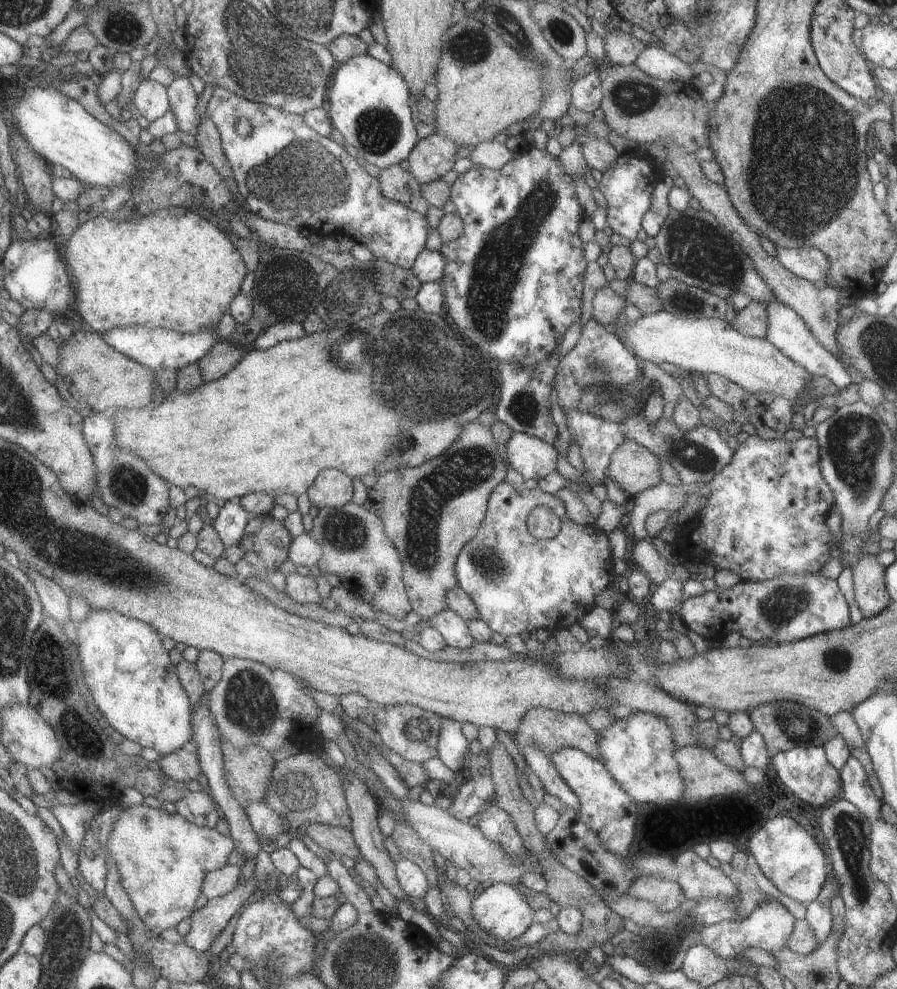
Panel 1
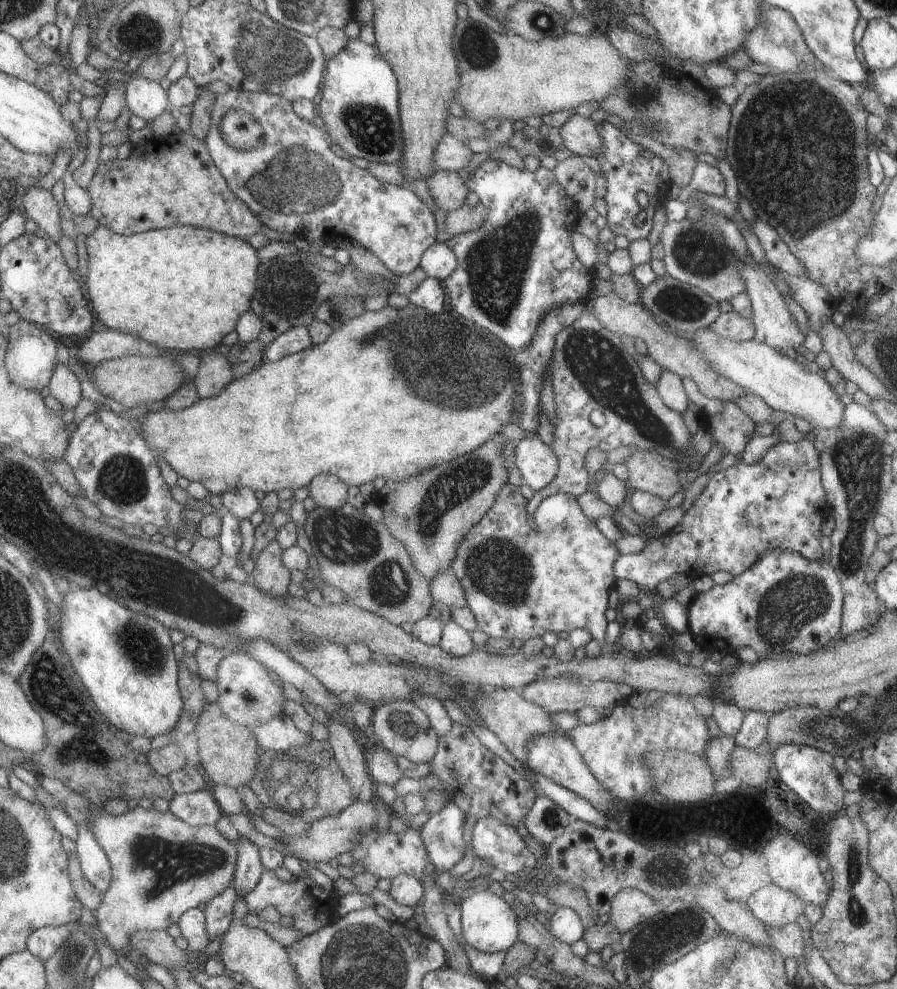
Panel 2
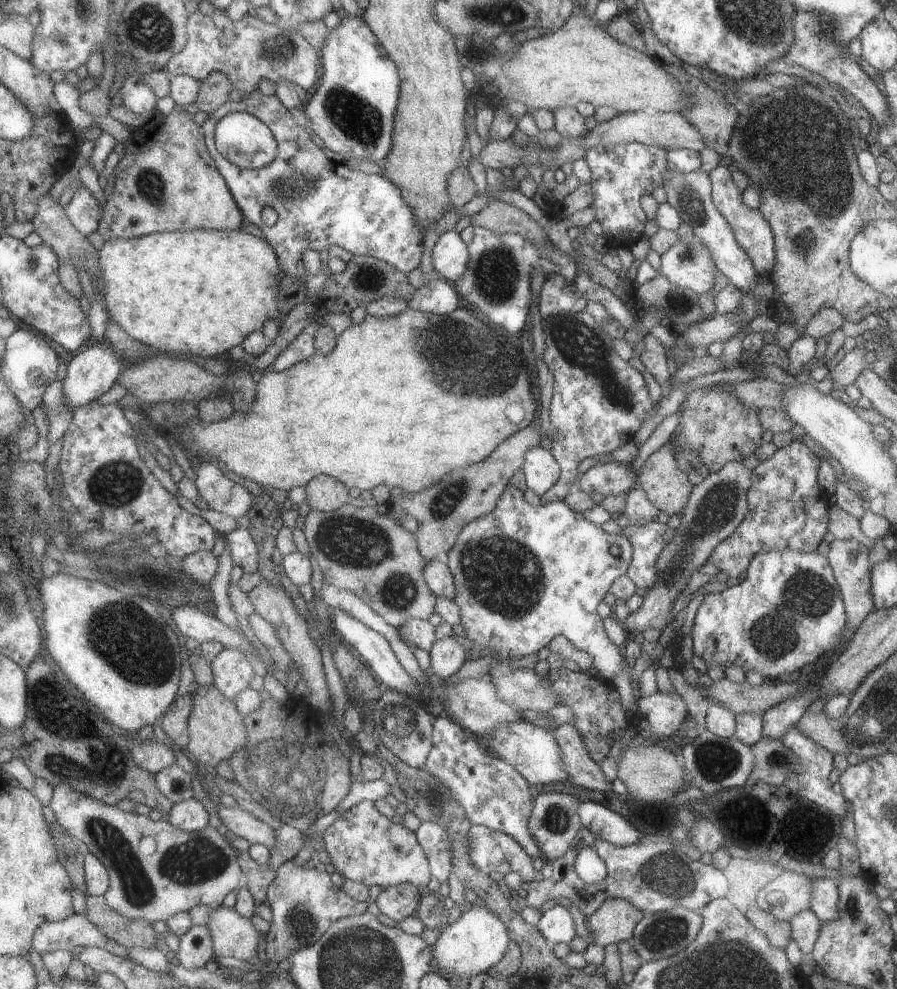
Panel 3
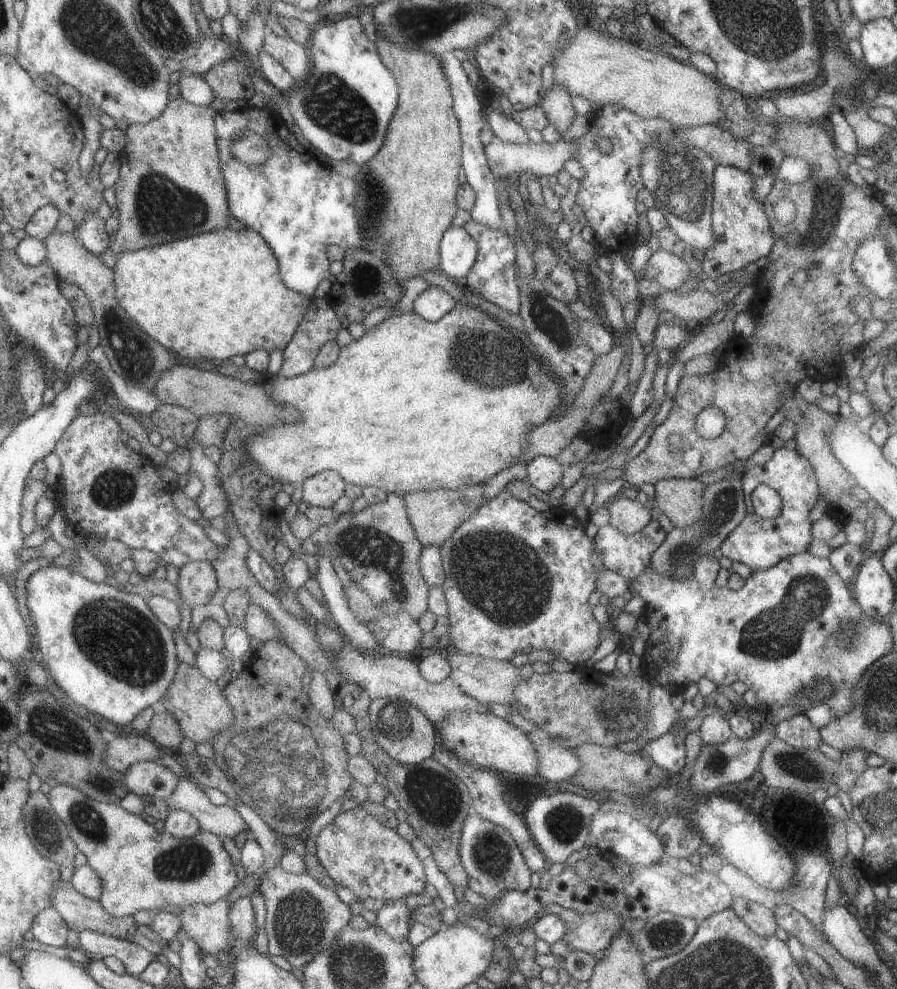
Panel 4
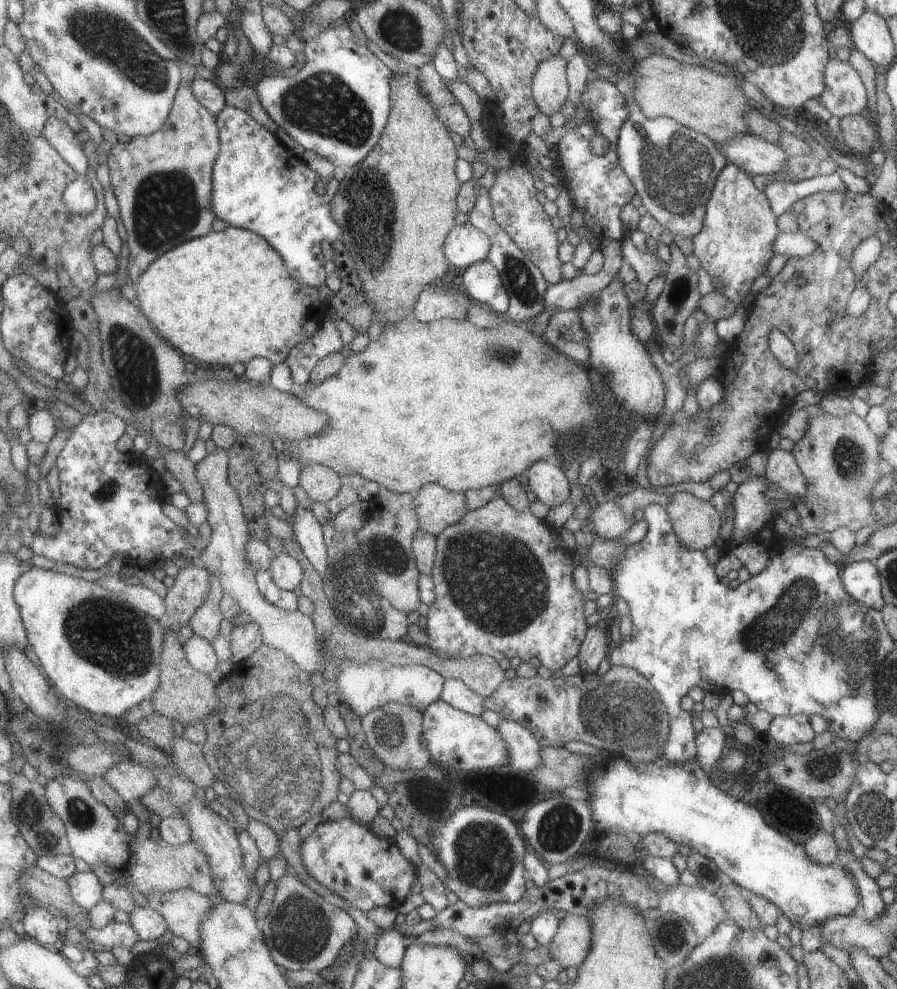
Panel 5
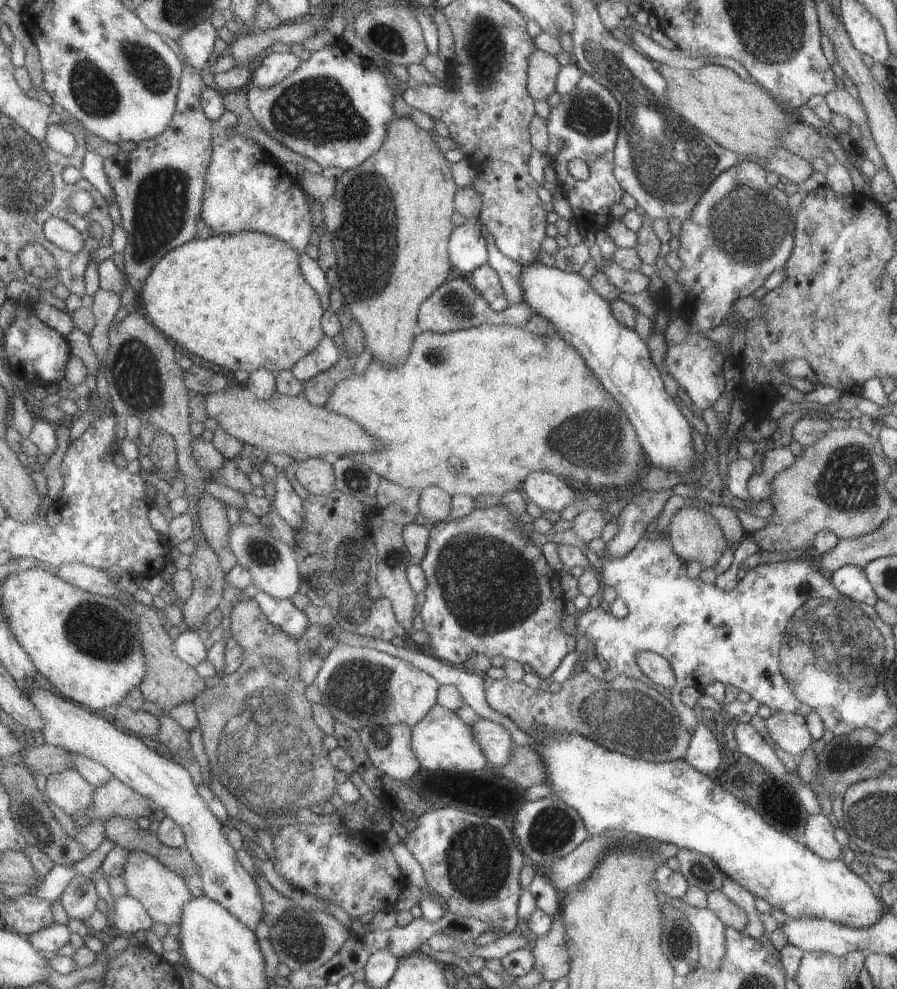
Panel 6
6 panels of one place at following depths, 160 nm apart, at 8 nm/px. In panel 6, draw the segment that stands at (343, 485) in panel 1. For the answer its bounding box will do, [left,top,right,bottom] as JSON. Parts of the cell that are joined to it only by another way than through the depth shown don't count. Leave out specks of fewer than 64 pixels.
[294,458,336,495]

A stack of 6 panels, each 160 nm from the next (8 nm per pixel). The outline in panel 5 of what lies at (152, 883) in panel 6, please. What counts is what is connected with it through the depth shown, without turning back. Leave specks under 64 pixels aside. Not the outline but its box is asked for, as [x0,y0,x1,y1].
[144,888,216,950]

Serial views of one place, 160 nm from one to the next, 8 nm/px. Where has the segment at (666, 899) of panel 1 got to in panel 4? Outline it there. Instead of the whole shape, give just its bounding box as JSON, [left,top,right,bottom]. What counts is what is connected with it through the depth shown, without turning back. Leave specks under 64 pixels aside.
[542,905,628,956]

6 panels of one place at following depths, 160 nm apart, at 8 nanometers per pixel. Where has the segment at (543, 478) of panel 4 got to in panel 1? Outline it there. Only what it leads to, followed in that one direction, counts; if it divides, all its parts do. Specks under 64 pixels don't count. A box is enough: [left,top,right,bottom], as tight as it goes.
[506,432,557,482]

